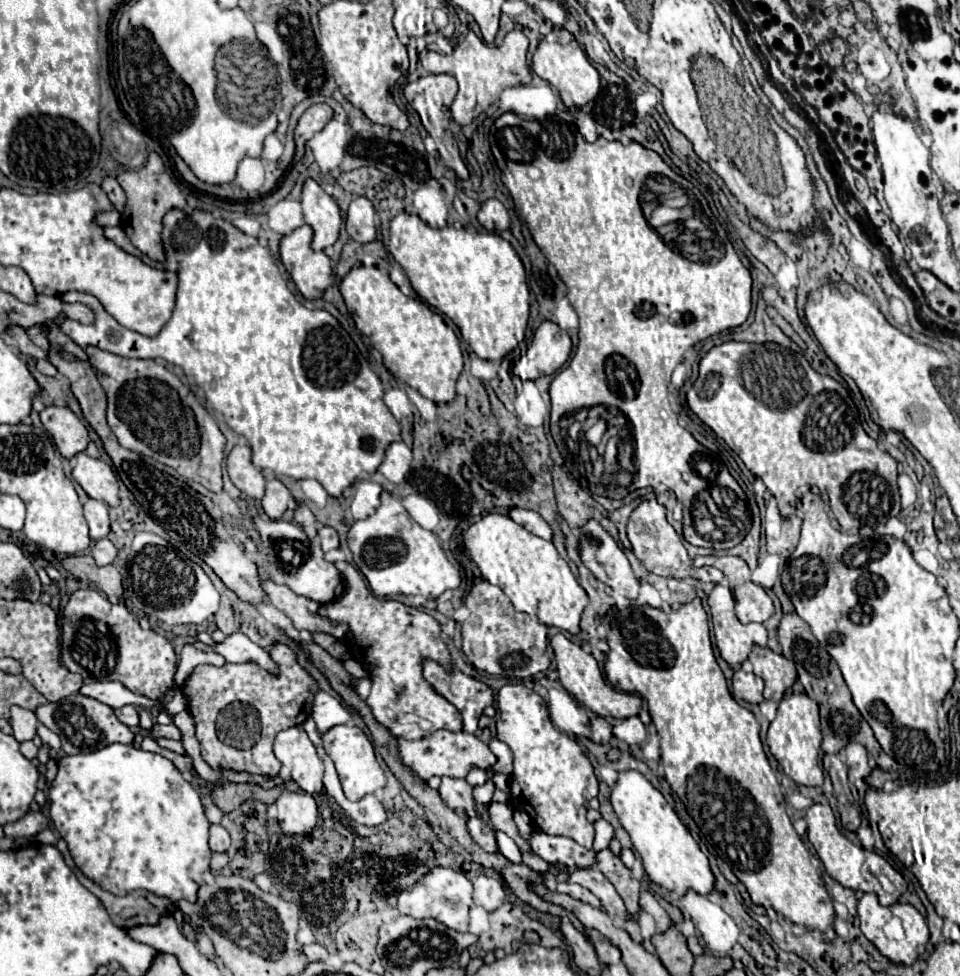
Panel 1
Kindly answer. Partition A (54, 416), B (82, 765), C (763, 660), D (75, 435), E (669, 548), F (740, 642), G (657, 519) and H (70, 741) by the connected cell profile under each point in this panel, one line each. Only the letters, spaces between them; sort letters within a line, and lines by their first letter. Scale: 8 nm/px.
A D
B
C
E G
F
H

